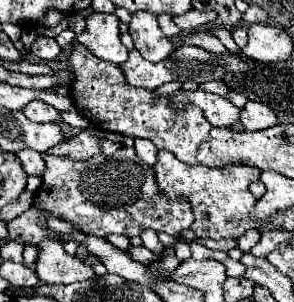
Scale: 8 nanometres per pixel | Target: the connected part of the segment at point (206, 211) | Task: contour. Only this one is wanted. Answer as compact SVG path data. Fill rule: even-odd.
M166 150L158 152L158 160L154 164L158 186L168 194L168 198L188 198L194 212L192 230L200 238L240 238L250 228L260 228L262 224L250 222L250 210L254 208L256 198L250 194L248 186L258 180L258 170L250 170L250 166L226 166L222 170L210 170L206 166L186 166L168 154Z

